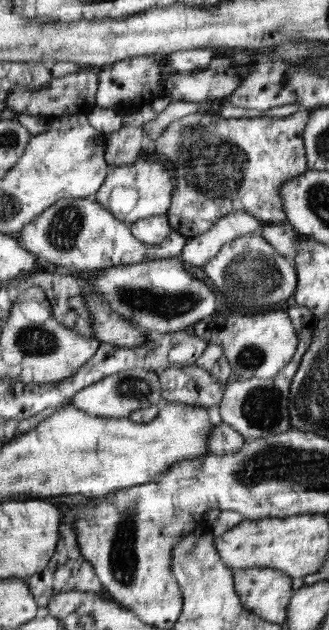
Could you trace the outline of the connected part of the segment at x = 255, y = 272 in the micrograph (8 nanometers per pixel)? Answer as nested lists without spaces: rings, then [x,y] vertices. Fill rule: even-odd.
[[[259,232],[240,236],[224,245],[216,256],[204,265],[204,272],[221,293],[220,298],[224,298],[220,313],[225,319],[230,314],[252,316],[258,312],[270,312],[270,306],[295,295],[299,280],[294,263],[280,256],[280,252],[267,239],[262,238]]]

